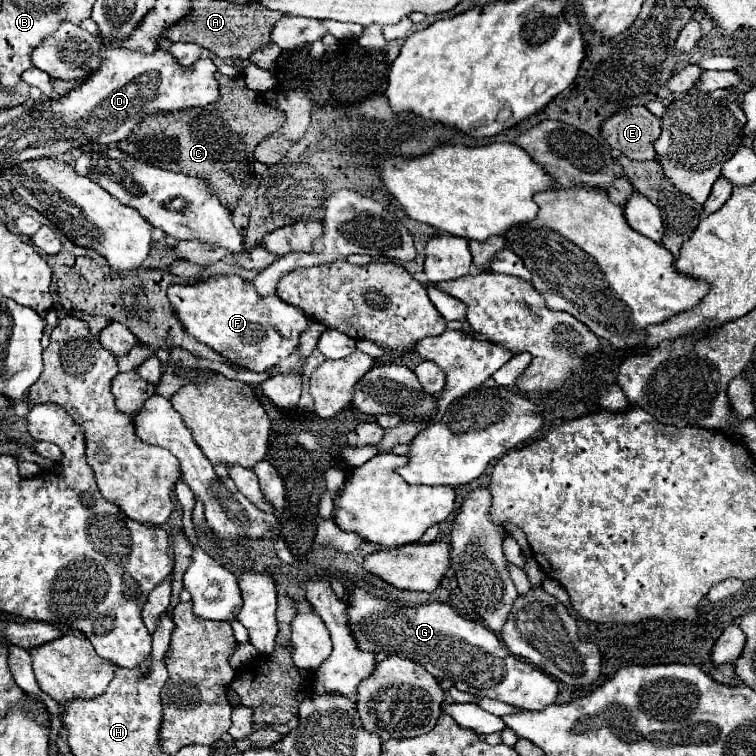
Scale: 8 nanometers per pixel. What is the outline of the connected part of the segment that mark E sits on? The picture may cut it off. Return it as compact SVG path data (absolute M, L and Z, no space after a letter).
M631 106L611 114L599 128L601 138L631 160L653 160L653 142L659 138L661 122L645 106Z

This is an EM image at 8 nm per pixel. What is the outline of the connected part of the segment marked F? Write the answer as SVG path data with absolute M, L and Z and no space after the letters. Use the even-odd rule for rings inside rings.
M209 276L195 284L173 284L167 296L189 334L251 372L265 372L285 360L299 344L299 332L311 322L301 308L277 296L259 296L255 286L239 276Z

